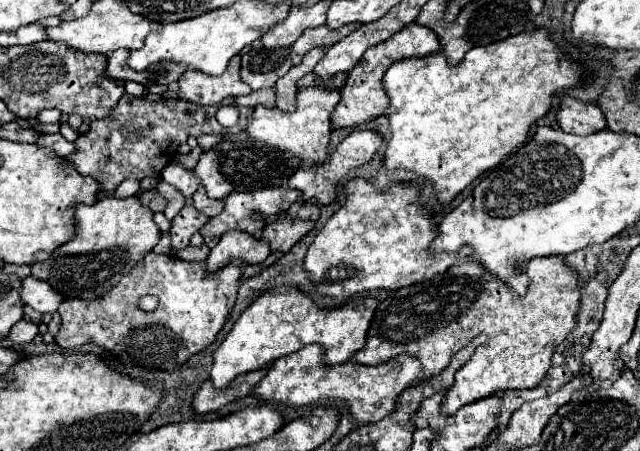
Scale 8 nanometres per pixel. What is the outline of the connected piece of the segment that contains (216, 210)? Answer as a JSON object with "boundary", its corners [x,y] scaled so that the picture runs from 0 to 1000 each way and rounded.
{"boundary":[[[311,415],[305,428],[302,428],[302,455],[308,459],[308,468],[333,481],[333,477],[342,477],[352,459],[348,446],[336,446],[336,441],[327,441],[320,432],[320,415]]]}

